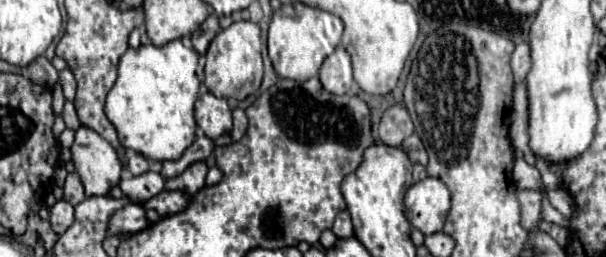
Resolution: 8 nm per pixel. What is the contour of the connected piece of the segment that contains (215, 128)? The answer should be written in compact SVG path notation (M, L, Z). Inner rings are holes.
M204 93L196 101L196 123L206 137L216 139L232 129L232 111L226 99L218 99L212 93Z

